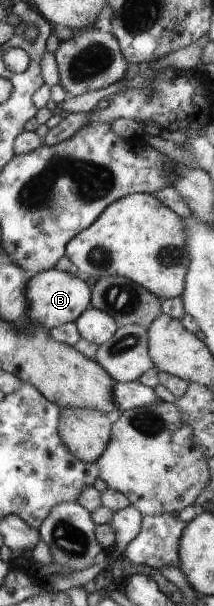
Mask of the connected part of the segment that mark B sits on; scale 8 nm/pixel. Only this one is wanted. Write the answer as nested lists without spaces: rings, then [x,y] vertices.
[[[51,268],[31,277],[26,287],[26,298],[30,318],[35,324],[50,330],[69,322],[76,322],[76,319],[90,308],[92,290],[81,276]]]

